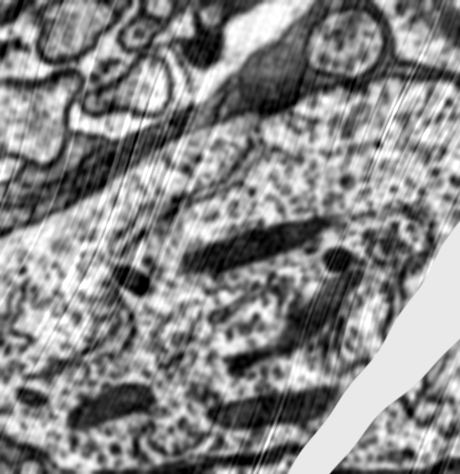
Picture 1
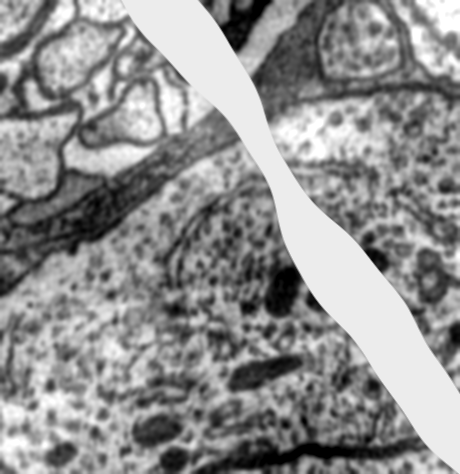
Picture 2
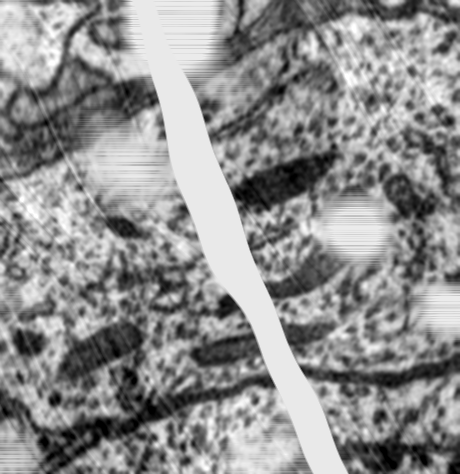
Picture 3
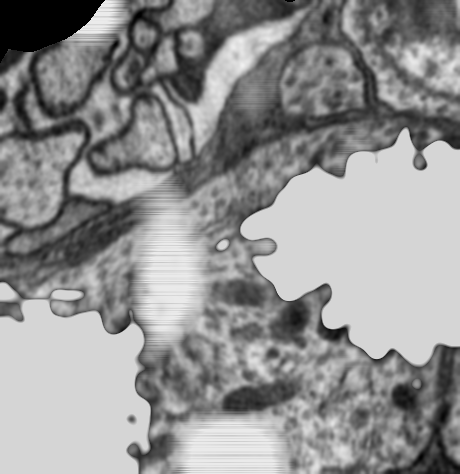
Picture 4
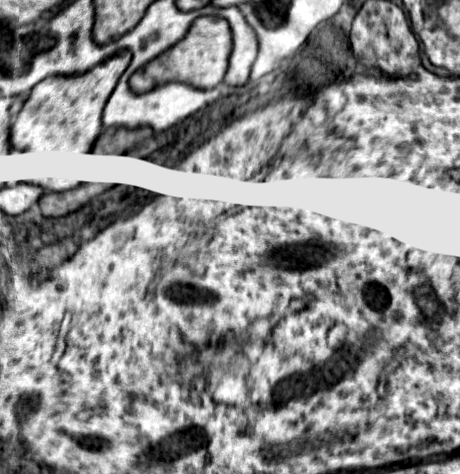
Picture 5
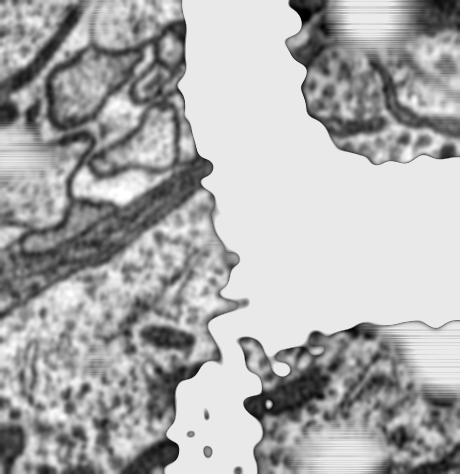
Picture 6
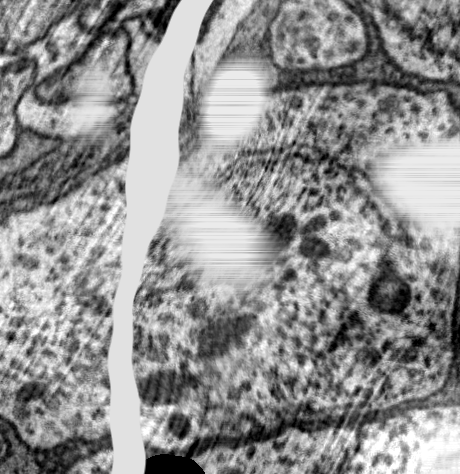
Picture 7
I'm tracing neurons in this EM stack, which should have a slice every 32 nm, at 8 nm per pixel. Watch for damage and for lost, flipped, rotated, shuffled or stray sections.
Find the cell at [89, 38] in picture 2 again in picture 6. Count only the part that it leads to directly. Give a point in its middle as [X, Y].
[79, 90]

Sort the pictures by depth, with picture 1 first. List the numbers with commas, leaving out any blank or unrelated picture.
1, 3, 5, 6, 4, 2, 7

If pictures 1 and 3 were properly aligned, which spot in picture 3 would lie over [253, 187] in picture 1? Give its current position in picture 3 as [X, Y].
[277, 113]

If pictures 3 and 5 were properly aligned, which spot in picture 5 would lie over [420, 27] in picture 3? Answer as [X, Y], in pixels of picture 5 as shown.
[426, 85]

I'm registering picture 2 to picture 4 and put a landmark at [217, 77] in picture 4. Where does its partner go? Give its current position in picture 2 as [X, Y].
[263, 31]

